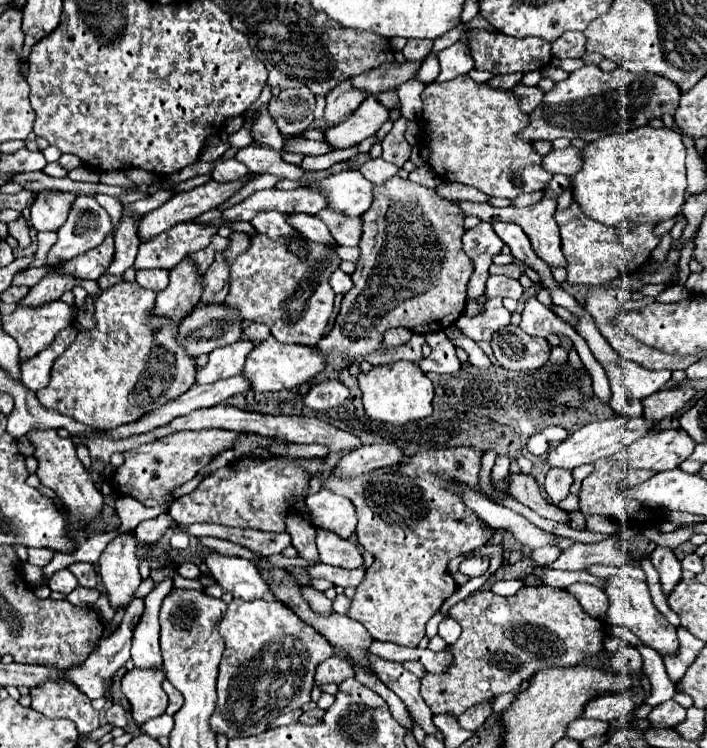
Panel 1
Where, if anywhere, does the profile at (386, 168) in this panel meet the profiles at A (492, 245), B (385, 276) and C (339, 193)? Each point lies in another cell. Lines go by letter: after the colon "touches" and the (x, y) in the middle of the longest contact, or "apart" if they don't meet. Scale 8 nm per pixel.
A: apart
B: touches (385, 180)
C: touches (365, 177)

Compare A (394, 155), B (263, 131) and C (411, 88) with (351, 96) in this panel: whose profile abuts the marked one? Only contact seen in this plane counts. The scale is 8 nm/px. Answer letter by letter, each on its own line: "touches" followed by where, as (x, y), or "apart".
A: apart
B: apart
C: apart

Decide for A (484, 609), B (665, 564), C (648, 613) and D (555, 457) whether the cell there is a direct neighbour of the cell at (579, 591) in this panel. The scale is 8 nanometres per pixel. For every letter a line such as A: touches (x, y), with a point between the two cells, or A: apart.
A: touches (583, 607)
B: apart
C: touches (608, 603)
D: apart

